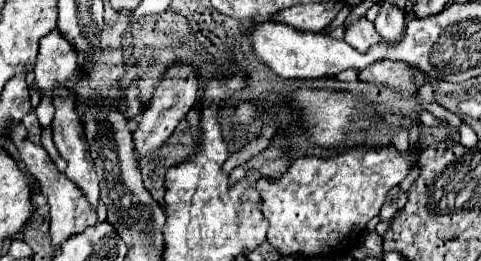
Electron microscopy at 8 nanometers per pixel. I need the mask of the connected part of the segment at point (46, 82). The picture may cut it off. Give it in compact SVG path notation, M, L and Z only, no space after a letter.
M54 29L40 41L40 53L38 53L36 69L34 69L36 85L38 85L40 97L42 97L34 111L44 129L52 125L52 117L56 113L56 107L52 103L56 87L66 85L70 81L70 77L76 73L76 69L78 69L76 51L60 35L60 31Z

